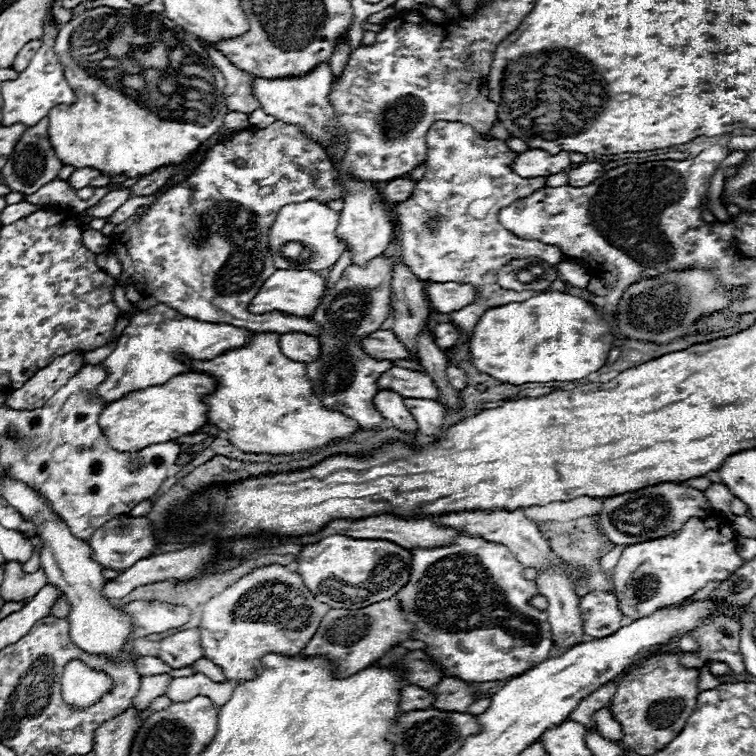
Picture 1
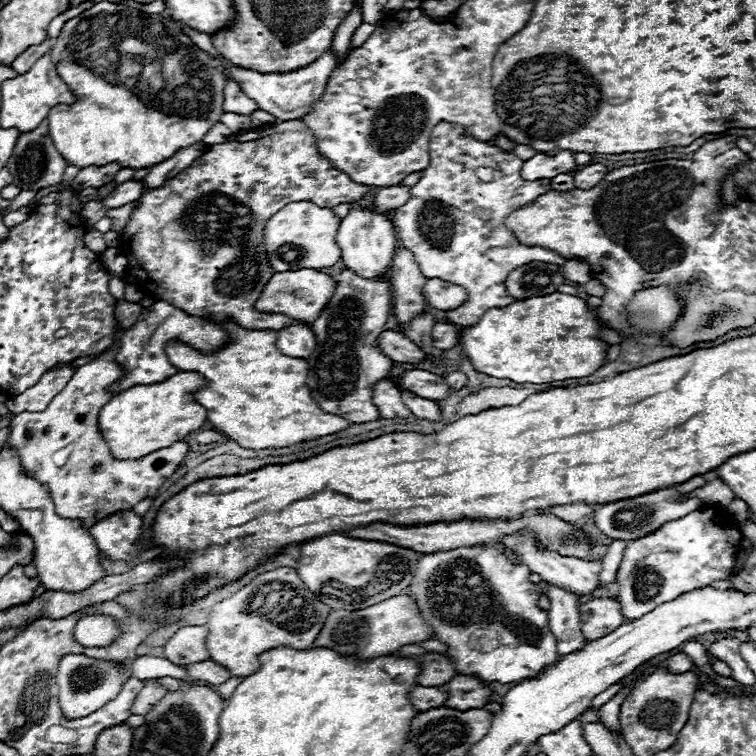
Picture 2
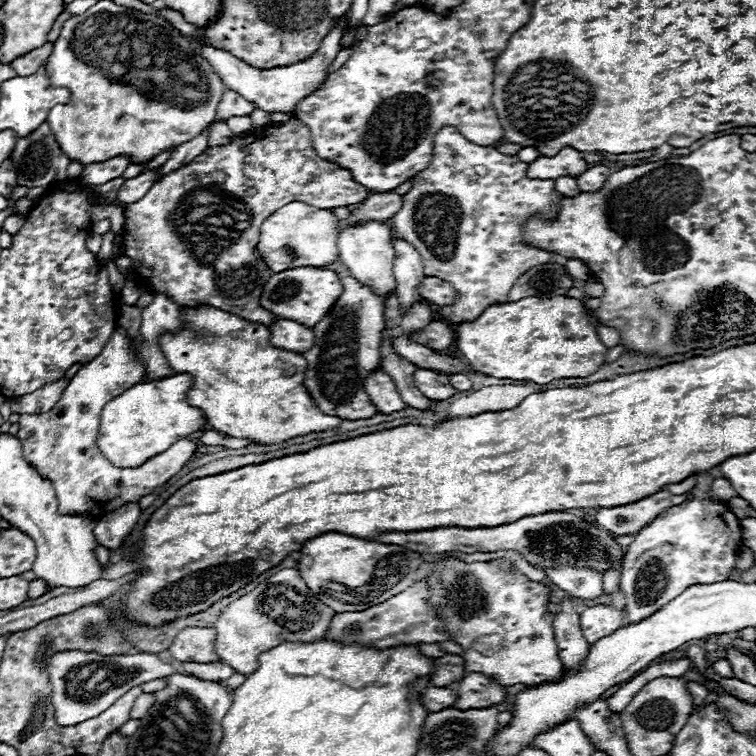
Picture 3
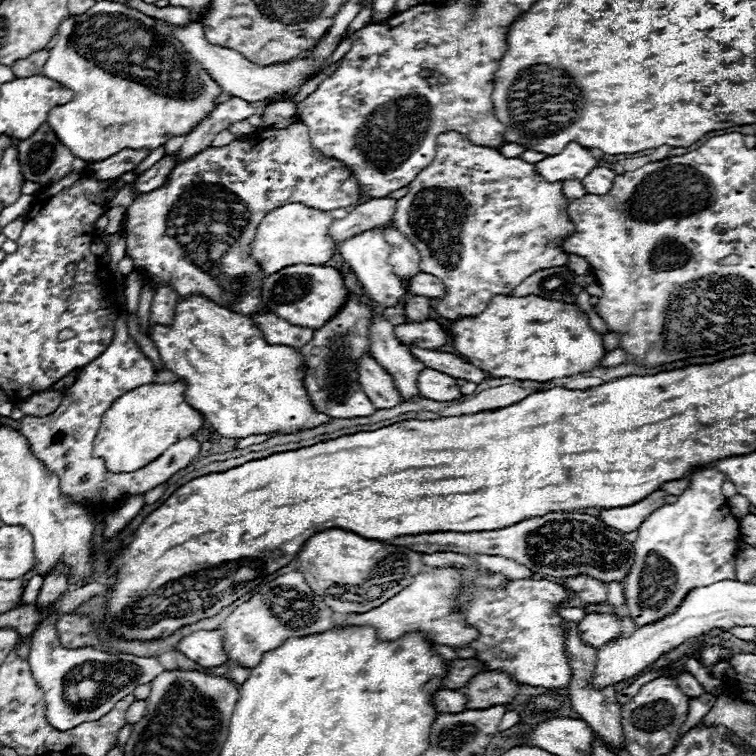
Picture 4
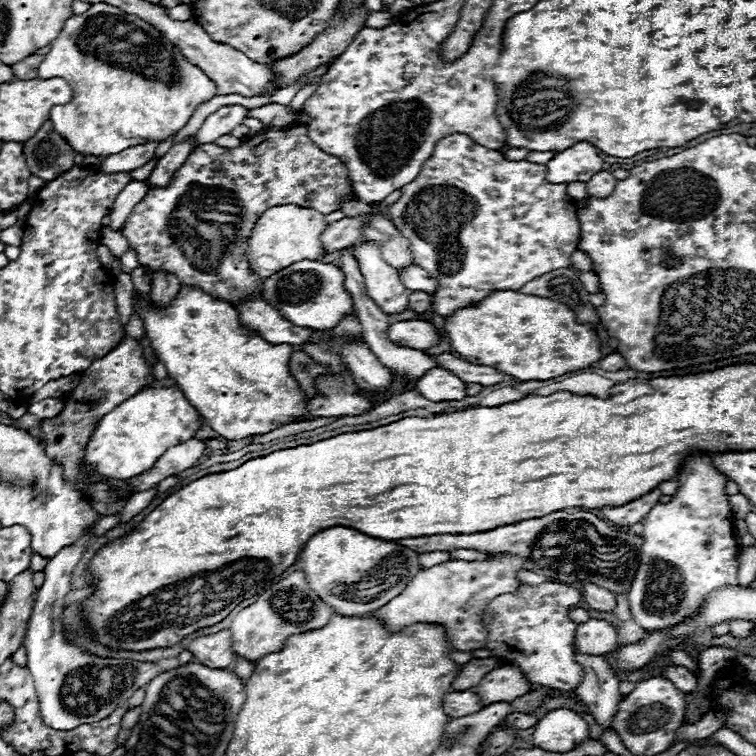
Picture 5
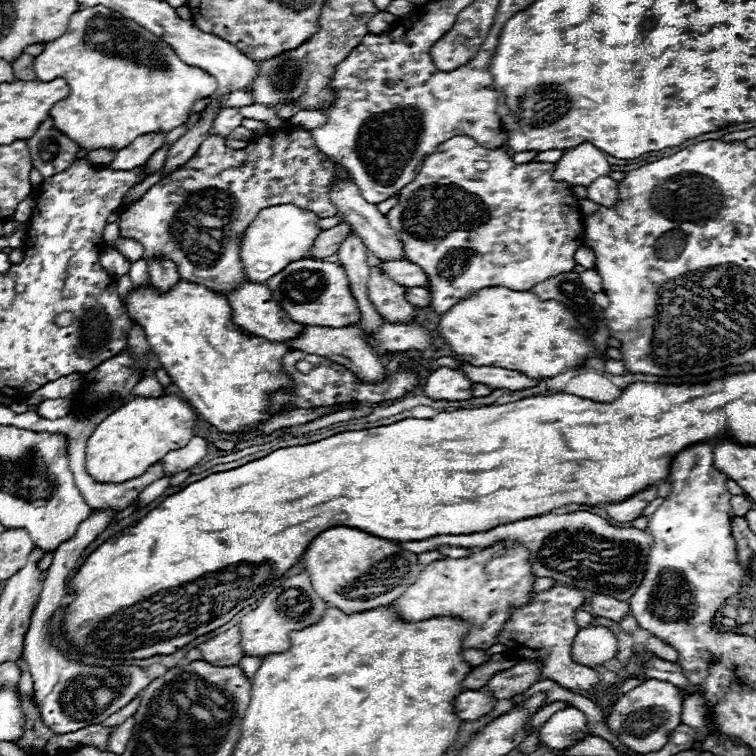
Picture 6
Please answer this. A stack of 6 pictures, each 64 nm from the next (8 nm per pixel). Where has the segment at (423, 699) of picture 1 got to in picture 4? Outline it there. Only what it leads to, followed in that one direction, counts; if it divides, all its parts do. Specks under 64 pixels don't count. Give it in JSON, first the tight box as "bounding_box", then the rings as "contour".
{"bounding_box":[432,688,466,712],"contour":[[[442,688],[440,692],[434,692],[432,704],[438,712],[462,712],[466,704],[466,696],[460,694],[458,690]]]}

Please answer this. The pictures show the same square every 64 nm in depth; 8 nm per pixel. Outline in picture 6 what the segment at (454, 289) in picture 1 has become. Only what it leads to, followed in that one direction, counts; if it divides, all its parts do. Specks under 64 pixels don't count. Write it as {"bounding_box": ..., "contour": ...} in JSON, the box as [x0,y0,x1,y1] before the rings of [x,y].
{"bounding_box":[384,260,428,288],"contour":[[[398,260],[398,262],[384,262],[384,270],[390,274],[390,278],[406,288],[428,288],[428,278],[424,276],[422,268],[408,262],[408,260]]]}

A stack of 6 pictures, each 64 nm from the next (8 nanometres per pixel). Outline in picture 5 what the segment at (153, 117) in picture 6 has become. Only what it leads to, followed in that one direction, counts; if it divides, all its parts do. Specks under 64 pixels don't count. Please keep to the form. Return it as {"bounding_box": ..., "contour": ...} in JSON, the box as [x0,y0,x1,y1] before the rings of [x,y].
{"bounding_box":[38,2,218,158],"contour":[[[104,2],[92,4],[84,14],[70,16],[64,22],[64,28],[52,42],[52,50],[38,68],[38,78],[62,78],[70,84],[74,92],[70,104],[54,106],[50,110],[50,122],[56,132],[72,144],[74,152],[100,158],[132,148],[132,144],[168,140],[188,124],[200,104],[218,94],[216,84],[200,68],[188,64],[180,50],[160,30],[152,28],[138,16],[126,14],[124,10]]]}

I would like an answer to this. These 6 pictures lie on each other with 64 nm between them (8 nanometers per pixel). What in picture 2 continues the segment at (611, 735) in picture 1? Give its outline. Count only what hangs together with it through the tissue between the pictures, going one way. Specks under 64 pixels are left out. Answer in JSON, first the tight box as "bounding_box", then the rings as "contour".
{"bounding_box":[600,688,628,732],"contour":[[[622,688],[622,692],[618,692],[612,700],[608,700],[600,708],[600,720],[604,720],[604,724],[608,724],[608,728],[612,728],[612,732],[622,732],[622,726],[620,726],[620,720],[618,720],[618,712],[620,712],[620,704],[622,704],[626,692],[628,692],[628,688]]]}

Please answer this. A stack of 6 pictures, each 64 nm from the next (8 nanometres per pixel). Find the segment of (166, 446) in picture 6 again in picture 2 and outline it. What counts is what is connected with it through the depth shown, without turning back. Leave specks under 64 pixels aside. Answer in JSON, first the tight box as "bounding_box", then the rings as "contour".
{"bounding_box":[100,372,206,458],"contour":[[[178,372],[166,382],[152,386],[134,386],[116,396],[100,412],[100,432],[116,458],[142,458],[152,450],[182,440],[206,422],[206,408],[196,404],[194,394],[204,388],[204,380],[196,372]]]}

